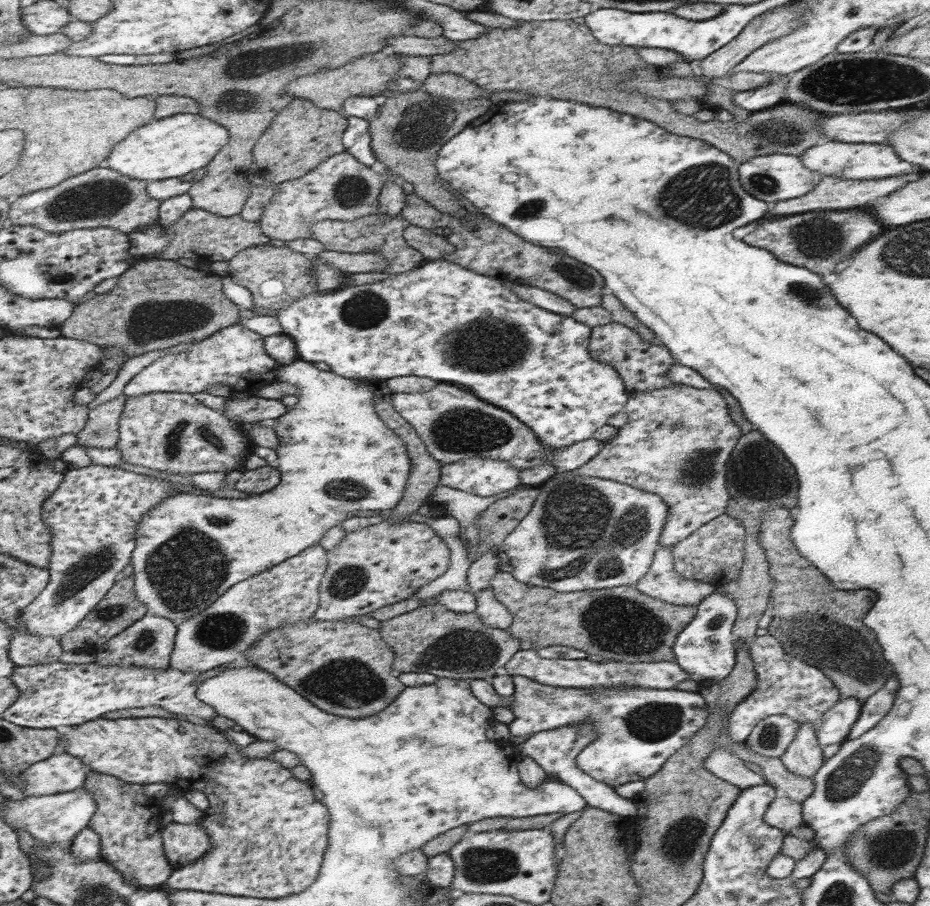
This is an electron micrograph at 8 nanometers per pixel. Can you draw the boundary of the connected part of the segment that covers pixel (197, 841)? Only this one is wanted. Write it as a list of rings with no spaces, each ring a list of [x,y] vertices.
[[[174,822],[159,831],[165,834],[166,852],[175,870],[196,862],[212,850],[212,839],[202,822]]]

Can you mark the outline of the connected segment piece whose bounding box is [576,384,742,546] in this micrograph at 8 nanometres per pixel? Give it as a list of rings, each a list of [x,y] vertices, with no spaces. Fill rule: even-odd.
[[[668,385],[639,393],[629,392],[624,415],[628,423],[618,427],[618,435],[605,442],[601,454],[576,470],[579,475],[618,481],[646,492],[657,493],[669,505],[669,522],[661,535],[661,546],[671,546],[688,539],[728,508],[730,493],[726,488],[726,463],[742,436],[739,426],[729,416],[728,404],[716,387],[695,388],[688,385]]]

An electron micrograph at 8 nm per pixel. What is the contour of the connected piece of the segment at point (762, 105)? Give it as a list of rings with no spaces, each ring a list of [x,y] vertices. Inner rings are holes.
[[[782,76],[779,80],[770,80],[766,86],[760,86],[756,90],[737,91],[734,95],[734,104],[748,110],[758,112],[780,104],[782,93],[786,92],[786,84]]]

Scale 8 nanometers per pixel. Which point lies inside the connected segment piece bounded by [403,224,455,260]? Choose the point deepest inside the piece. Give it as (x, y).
(433, 246)

